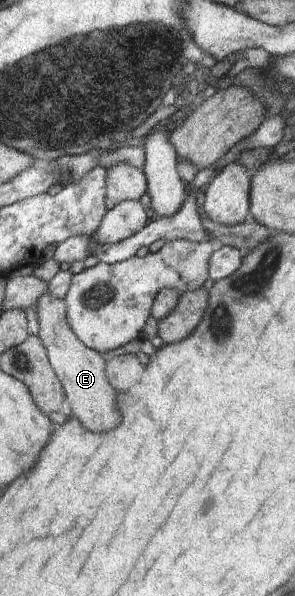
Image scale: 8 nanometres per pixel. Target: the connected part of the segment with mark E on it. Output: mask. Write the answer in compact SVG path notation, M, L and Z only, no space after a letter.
M46 289L37 300L35 307L39 326L40 340L47 349L51 367L55 369L63 388L66 390L66 410L83 423L84 428L92 432L112 430L120 422L118 392L107 379L106 361L101 353L88 348L72 332L67 321L67 305L64 299L57 299Z

